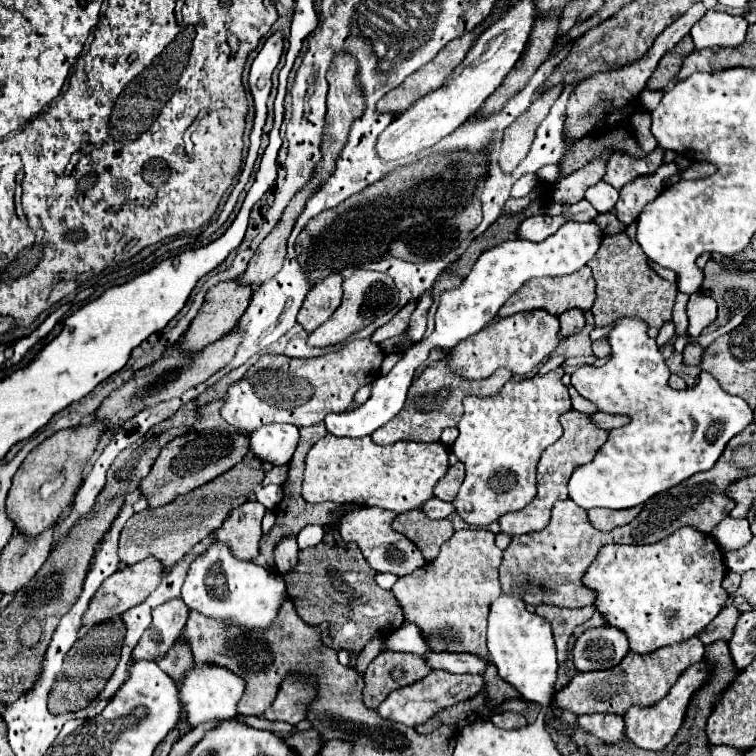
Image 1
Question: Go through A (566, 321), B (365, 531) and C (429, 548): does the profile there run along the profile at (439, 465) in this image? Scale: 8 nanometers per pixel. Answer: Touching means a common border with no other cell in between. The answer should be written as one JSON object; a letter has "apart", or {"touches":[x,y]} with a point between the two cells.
{"A":"apart","B":{"touches":[376,507]},"C":{"touches":[408,511]}}

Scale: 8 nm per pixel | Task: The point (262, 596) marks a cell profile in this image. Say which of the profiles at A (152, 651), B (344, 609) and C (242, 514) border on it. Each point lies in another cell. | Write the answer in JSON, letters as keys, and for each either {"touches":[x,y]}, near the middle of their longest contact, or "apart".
{"A":{"touches":[185,603]},"B":{"touches":[285,586]},"C":{"touches":[232,552]}}

